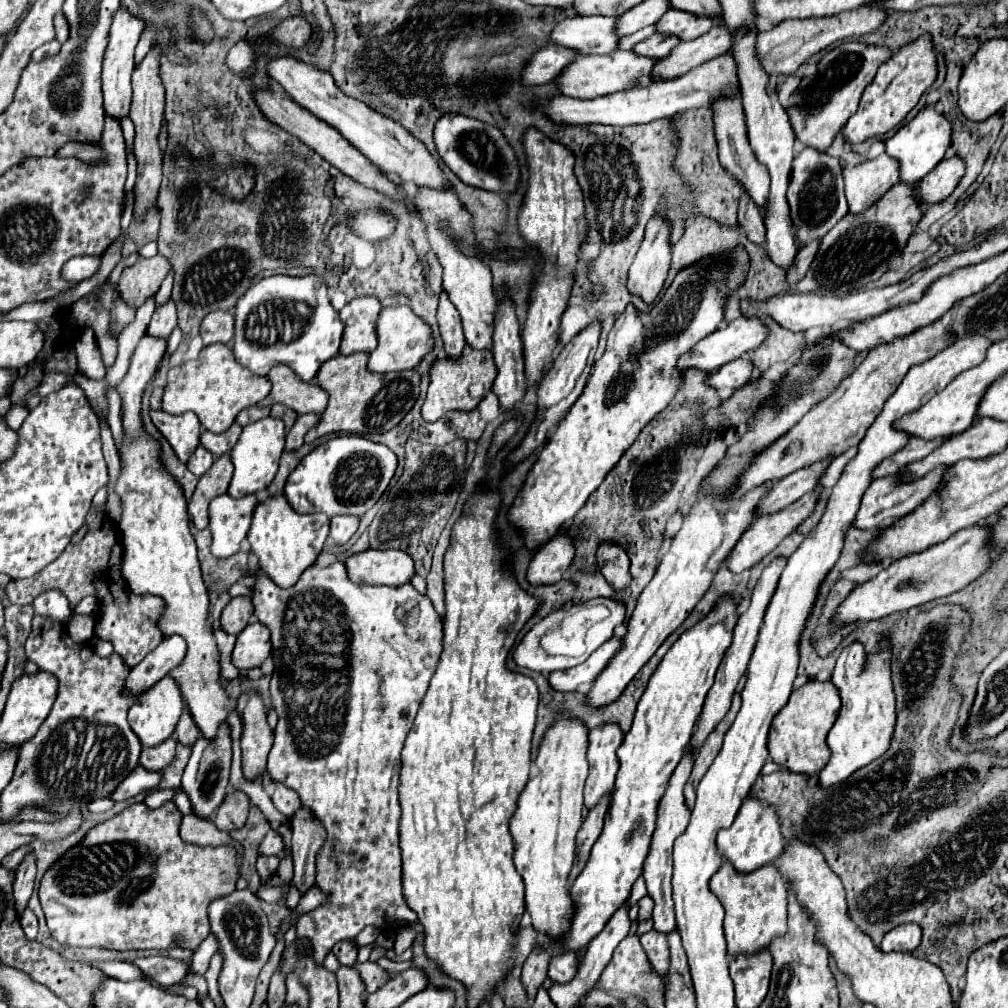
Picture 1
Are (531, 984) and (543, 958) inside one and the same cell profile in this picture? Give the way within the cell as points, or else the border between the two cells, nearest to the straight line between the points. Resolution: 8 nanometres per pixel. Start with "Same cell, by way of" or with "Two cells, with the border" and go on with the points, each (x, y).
Same cell, by way of (538, 977)

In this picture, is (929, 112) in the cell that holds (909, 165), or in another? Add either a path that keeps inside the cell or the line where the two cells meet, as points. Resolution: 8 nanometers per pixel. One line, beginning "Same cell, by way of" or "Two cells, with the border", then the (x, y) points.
Same cell, by way of (906, 162), (925, 138)

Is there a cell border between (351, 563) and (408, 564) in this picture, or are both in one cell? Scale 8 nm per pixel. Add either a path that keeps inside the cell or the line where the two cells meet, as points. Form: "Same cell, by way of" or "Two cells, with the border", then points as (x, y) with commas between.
Same cell, by way of (360, 570)

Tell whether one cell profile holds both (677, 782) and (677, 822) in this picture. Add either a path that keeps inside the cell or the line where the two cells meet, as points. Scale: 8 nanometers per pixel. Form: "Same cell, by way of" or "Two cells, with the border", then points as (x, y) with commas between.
Same cell, by way of (676, 802)

